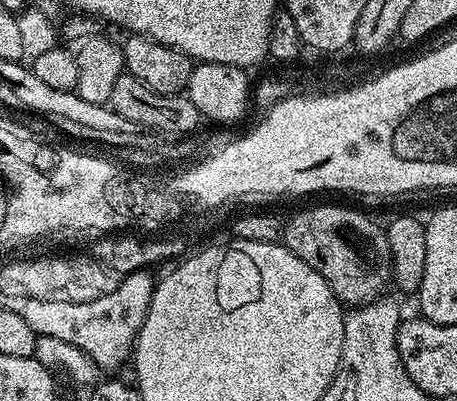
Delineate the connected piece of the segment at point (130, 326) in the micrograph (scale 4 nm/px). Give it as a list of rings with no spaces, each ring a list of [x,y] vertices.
[[[141,270],[125,275],[119,281],[117,289],[106,294],[97,304],[90,303],[86,308],[75,309],[73,325],[52,325],[51,329],[55,331],[54,338],[62,338],[62,342],[78,346],[97,369],[120,368],[127,360],[129,363],[134,352],[136,336],[152,301],[154,276],[152,280],[151,274],[151,271]]]

